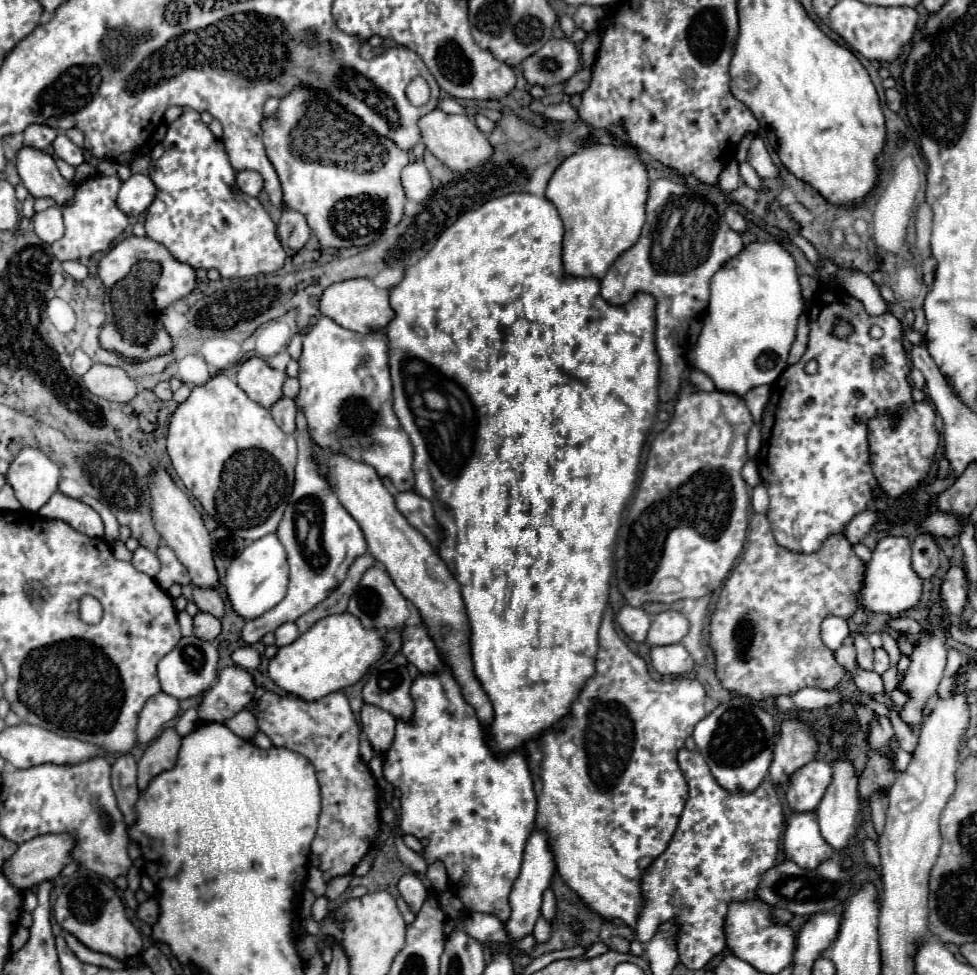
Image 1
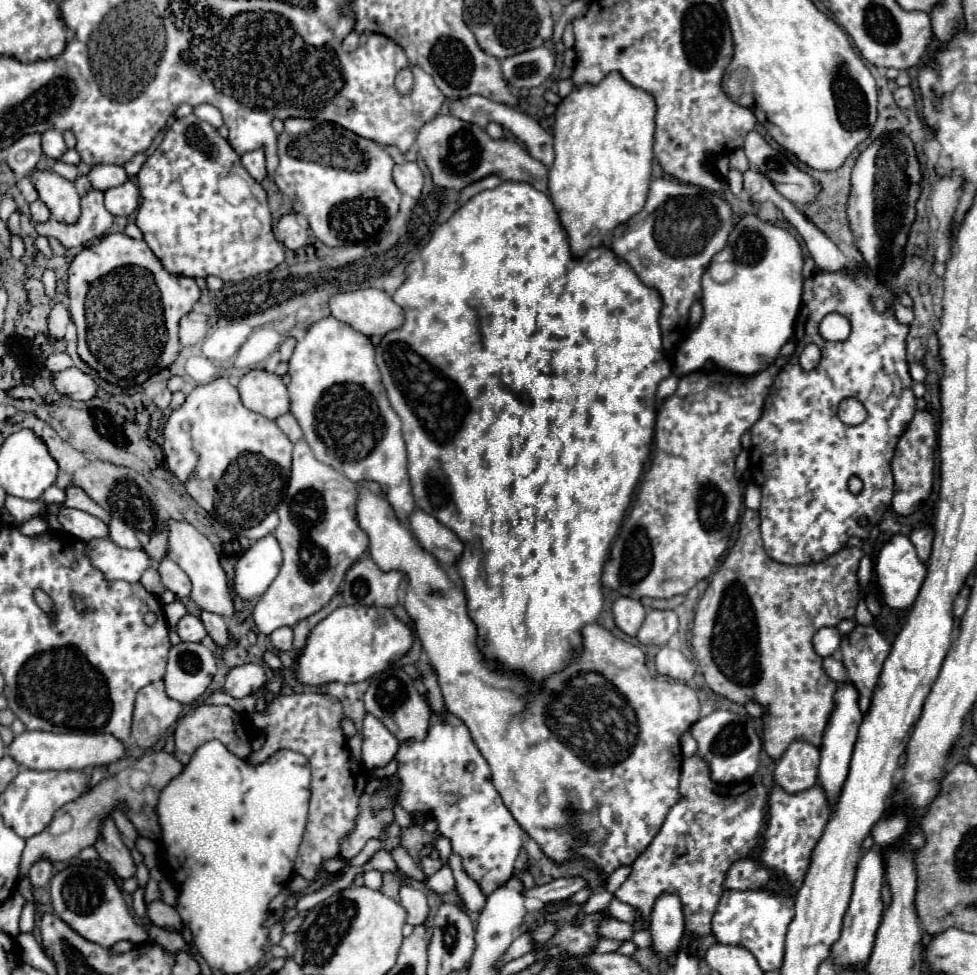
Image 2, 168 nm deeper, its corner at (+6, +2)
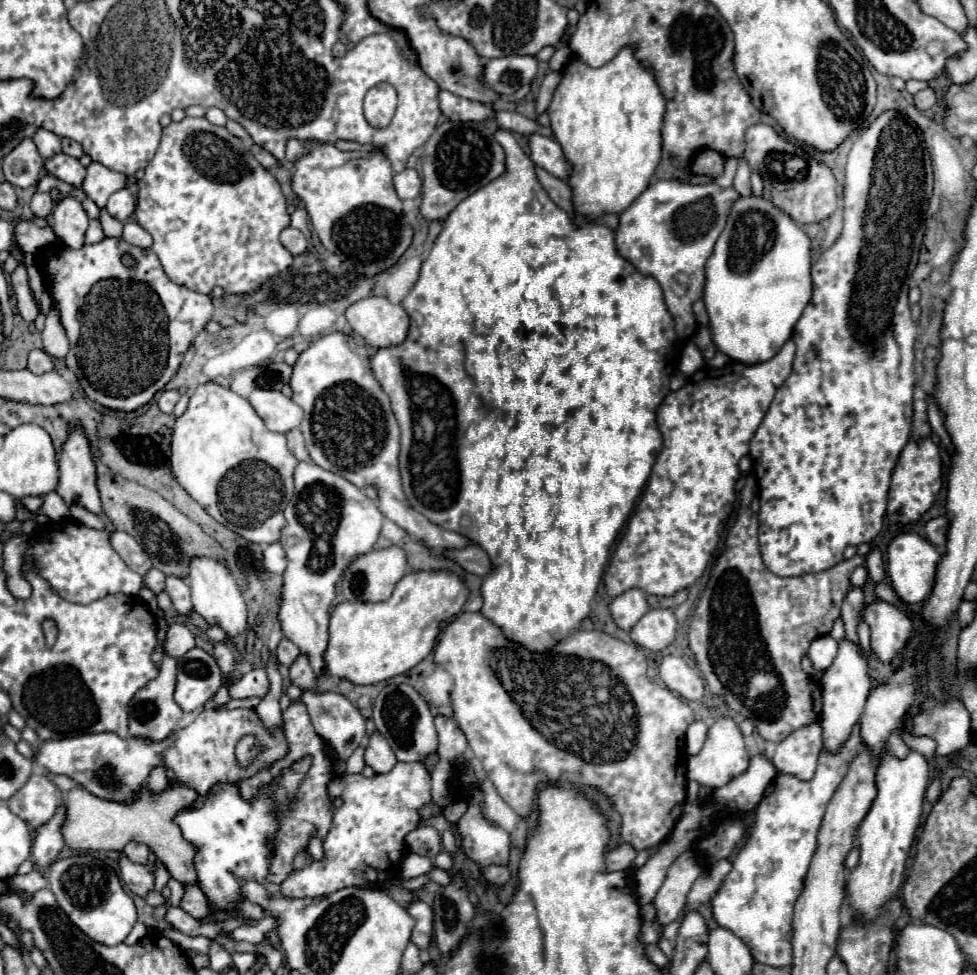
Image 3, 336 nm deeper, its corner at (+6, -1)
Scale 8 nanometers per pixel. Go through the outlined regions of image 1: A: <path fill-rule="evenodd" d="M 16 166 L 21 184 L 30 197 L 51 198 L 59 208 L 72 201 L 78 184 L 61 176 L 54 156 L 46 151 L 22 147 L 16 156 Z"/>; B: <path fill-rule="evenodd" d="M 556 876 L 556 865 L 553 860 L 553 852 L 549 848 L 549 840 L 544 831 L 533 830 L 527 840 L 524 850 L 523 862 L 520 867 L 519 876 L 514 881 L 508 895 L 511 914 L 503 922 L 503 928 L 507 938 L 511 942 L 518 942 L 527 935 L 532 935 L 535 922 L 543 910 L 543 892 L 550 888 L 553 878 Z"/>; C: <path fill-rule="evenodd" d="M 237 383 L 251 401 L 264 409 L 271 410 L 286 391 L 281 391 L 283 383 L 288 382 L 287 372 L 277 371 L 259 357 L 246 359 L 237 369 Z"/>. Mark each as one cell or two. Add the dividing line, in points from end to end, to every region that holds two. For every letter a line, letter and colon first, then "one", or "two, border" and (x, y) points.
A: one
B: one
C: one

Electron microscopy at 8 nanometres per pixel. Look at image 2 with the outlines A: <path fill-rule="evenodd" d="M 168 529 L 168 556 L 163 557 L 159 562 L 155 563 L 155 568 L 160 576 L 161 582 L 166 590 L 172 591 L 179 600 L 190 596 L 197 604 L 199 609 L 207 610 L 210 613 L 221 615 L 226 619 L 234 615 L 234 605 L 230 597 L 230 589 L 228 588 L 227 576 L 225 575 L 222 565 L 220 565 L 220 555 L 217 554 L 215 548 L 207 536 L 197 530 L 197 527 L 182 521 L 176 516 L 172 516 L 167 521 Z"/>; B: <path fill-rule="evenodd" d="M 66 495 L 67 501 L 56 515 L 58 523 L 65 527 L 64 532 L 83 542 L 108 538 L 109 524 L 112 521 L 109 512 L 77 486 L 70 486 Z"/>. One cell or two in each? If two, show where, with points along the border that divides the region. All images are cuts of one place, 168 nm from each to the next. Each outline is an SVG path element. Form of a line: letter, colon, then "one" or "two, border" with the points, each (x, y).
A: two, border (167, 556), (188, 577), (191, 583), (190, 595)
B: two, border (64, 506), (67, 505), (85, 510), (102, 519), (108, 525)

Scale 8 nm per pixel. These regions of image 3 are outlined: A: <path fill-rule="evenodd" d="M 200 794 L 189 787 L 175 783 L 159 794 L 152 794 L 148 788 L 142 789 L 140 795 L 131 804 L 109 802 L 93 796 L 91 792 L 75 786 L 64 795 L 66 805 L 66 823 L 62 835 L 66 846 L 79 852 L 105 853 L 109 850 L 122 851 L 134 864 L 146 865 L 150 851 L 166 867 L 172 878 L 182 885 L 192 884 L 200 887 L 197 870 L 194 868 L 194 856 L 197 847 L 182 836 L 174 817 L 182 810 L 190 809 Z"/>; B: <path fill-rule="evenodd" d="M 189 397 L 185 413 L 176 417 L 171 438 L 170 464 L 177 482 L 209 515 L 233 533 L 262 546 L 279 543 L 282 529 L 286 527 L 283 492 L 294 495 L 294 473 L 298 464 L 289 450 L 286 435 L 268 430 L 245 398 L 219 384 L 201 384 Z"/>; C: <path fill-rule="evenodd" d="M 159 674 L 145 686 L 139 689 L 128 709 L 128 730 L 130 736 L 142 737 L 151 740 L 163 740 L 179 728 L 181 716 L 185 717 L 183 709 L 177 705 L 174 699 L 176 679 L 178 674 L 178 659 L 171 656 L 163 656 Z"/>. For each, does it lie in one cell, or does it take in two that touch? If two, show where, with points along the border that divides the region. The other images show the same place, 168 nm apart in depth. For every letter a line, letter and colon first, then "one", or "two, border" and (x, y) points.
A: two, border (122, 850), (131, 839), (141, 841), (150, 850)
B: one
C: one

